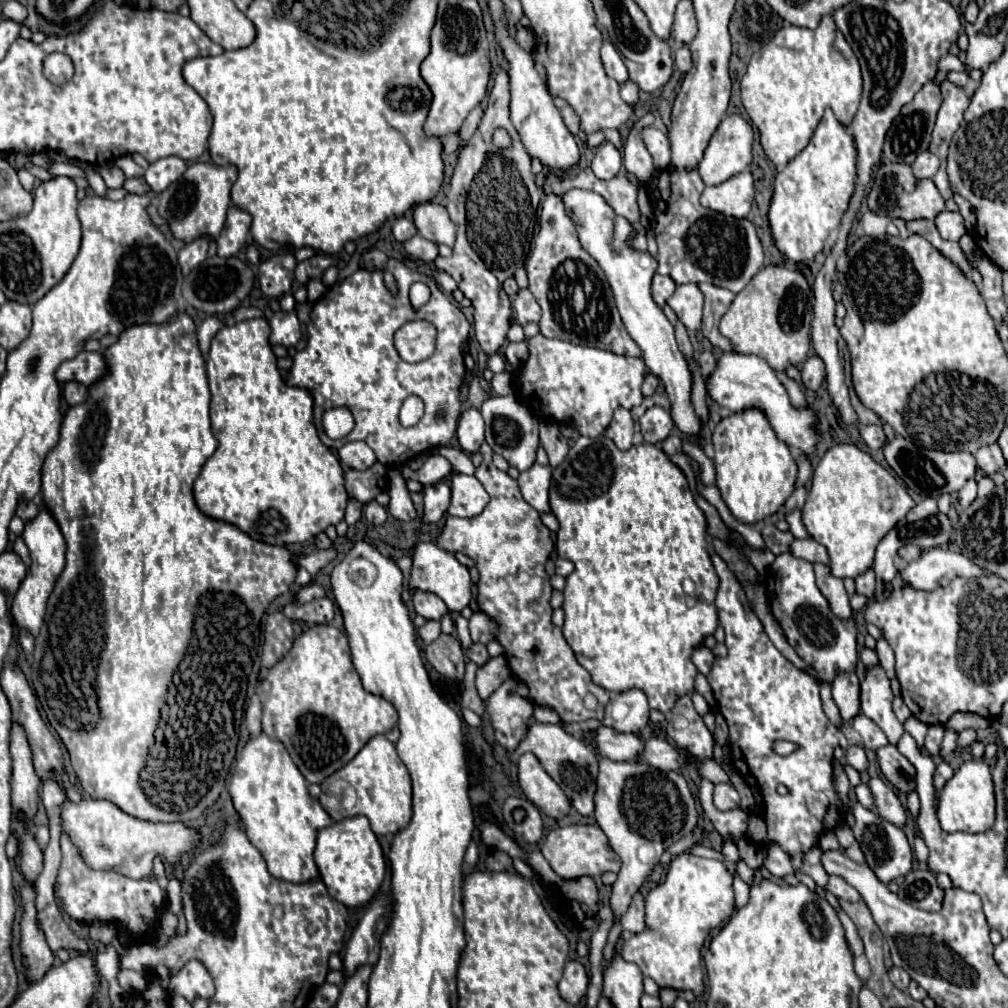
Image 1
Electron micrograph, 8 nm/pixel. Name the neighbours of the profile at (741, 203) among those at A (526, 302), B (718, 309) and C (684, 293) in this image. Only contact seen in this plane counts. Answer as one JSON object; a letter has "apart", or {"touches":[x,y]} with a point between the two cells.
{"A":"apart","B":"apart","C":"apart"}

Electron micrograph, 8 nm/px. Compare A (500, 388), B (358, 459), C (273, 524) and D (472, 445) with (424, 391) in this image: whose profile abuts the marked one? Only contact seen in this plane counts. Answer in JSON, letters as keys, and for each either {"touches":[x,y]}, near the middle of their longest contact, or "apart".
{"A":"apart","B":{"touches":[364,442]},"C":{"touches":[312,412]},"D":{"touches":[457,423]}}

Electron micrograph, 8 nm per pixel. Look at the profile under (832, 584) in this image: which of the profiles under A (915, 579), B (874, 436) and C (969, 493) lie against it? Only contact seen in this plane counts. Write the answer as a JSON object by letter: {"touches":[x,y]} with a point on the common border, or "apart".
{"A":"apart","B":"apart","C":"apart"}

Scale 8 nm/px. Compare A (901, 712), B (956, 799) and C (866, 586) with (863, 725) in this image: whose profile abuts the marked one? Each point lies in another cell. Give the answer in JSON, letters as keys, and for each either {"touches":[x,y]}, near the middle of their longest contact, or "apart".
{"A":"apart","B":"apart","C":"apart"}

